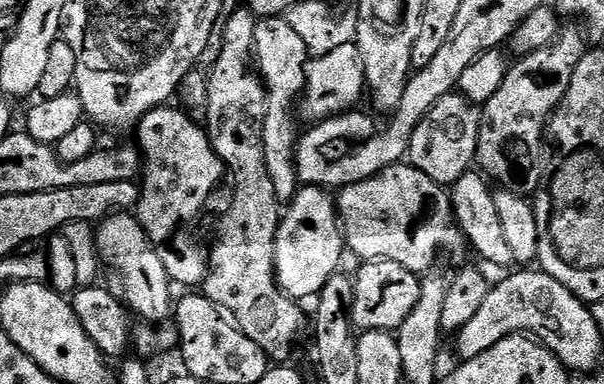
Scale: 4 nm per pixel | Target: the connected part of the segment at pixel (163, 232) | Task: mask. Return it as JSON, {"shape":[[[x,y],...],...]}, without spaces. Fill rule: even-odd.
{"shape":[[[166,104],[147,112],[135,127],[137,133],[135,142],[143,159],[143,179],[145,178],[145,186],[143,182],[135,210],[140,215],[141,227],[147,232],[151,244],[159,252],[159,260],[163,260],[163,268],[167,268],[170,283],[177,285],[178,282],[181,286],[189,286],[185,288],[197,288],[204,283],[205,275],[209,273],[206,247],[201,247],[189,234],[177,233],[200,216],[205,201],[212,196],[213,189],[217,186],[217,181],[223,178],[223,167],[217,161],[213,145],[209,143],[208,133],[200,125],[197,127],[188,118],[189,114],[184,109],[172,110],[171,107],[172,105]]]}

